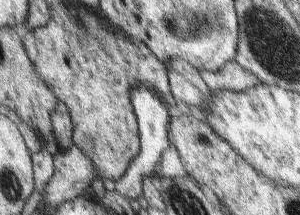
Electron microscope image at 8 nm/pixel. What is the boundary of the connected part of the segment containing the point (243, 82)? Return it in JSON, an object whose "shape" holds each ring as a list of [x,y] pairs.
{"shape":[[[231,64],[218,72],[202,71],[199,74],[211,92],[215,90],[243,91],[257,85],[257,83],[259,86],[264,83],[261,78],[257,79],[253,72],[242,69],[235,64]]]}

